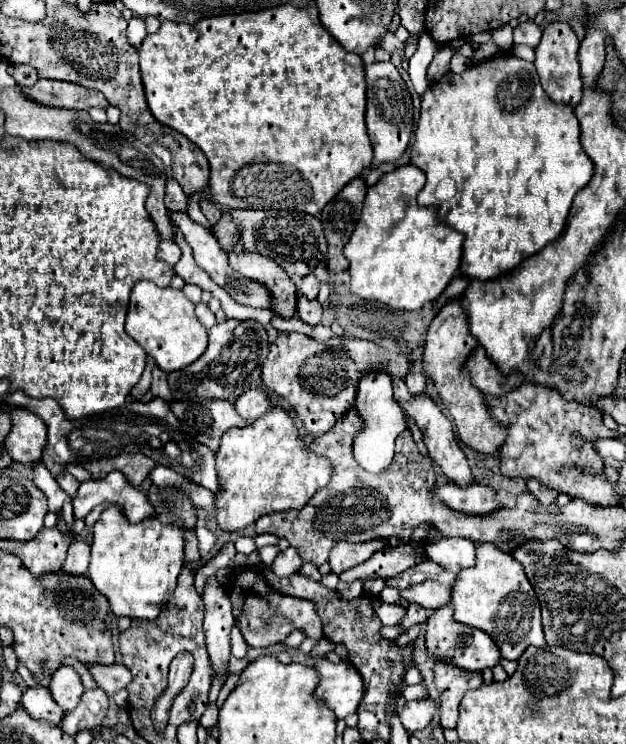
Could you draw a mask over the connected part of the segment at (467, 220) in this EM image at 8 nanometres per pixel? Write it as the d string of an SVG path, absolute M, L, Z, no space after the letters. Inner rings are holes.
M512 53L494 55L492 59L480 61L472 67L464 69L458 75L446 73L442 79L432 83L424 91L422 107L420 107L420 121L418 121L418 129L416 129L416 137L414 137L414 145L412 145L412 163L426 173L426 185L418 193L418 203L422 207L436 207L438 221L446 223L448 227L460 231L466 237L460 273L468 279L478 279L478 281L492 281L504 273L512 273L512 269L516 269L516 265L520 265L524 259L538 253L548 243L556 241L566 225L566 217L568 217L574 195L582 187L586 187L594 175L594 163L590 161L590 157L586 157L586 153L582 151L582 145L580 145L580 127L578 127L578 119L574 115L574 107L556 105L554 101L550 101L550 97L544 93L544 89L540 85L534 63L522 61L522 59L514 57ZM436 195L444 195L444 201L438 200Z

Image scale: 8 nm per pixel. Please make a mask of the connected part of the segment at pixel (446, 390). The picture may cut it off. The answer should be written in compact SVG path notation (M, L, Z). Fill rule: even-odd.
M454 299L454 301L448 301L440 309L440 313L432 319L432 323L428 327L426 343L424 343L422 361L424 361L424 373L430 375L430 379L434 381L434 385L438 389L438 395L440 395L442 403L450 411L450 417L454 421L454 429L458 433L458 439L464 445L472 447L474 451L478 451L482 455L492 455L504 443L506 427L492 421L492 417L490 417L490 413L484 405L484 395L470 383L470 379L464 373L460 373L464 361L468 359L468 355L472 353L472 349L476 345L478 343L468 329L466 313L460 307L460 303Z

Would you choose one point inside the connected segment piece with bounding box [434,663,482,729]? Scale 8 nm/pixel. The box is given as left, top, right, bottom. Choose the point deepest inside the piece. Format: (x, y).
(452, 683)

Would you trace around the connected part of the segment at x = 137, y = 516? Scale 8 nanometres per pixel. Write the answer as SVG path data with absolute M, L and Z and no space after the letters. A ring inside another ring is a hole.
M110 471L104 479L98 481L90 479L80 483L78 493L72 499L74 517L84 519L96 505L104 501L118 505L130 523L152 517L152 505L148 503L146 495L140 489L132 487L120 471Z

